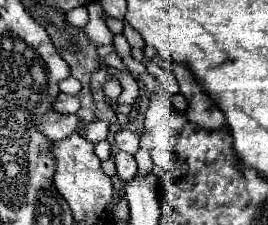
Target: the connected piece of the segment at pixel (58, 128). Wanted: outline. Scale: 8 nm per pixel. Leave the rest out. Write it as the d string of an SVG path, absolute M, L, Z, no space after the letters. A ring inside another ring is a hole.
M50 111L48 115L40 117L40 127L42 127L42 135L54 143L70 137L74 131L80 131L82 123L76 115L62 115L62 113Z

